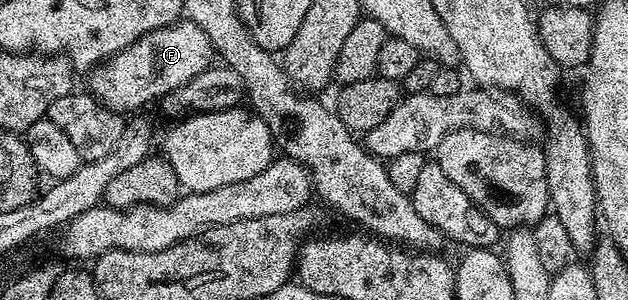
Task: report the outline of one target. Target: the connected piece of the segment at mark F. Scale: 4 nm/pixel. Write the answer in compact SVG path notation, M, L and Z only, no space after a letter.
M182 18L176 23L169 23L165 27L160 27L139 37L130 47L123 49L118 55L112 55L105 62L98 63L88 72L89 87L87 87L87 91L107 109L118 113L126 113L125 111L137 113L141 111L140 107L145 106L152 99L160 100L173 90L185 86L193 77L197 77L214 66L214 63L213 42L207 37L207 33L203 33L203 29L199 29L199 25L195 25L190 19Z

